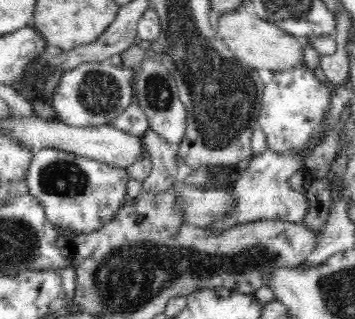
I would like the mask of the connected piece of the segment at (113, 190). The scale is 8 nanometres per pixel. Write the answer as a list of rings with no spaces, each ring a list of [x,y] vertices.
[[[51,147],[34,152],[25,178],[28,194],[43,206],[47,220],[77,235],[91,234],[111,222],[127,196],[129,180],[127,169]]]

